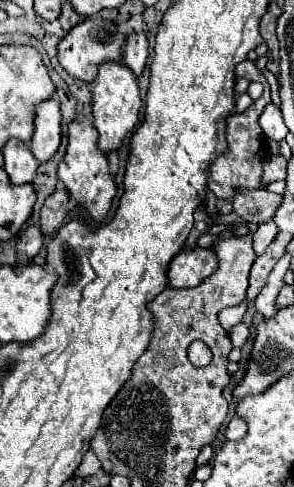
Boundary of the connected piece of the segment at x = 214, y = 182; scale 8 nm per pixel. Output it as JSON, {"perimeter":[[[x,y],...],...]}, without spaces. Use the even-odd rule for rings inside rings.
{"perimeter":[[[242,61],[236,71],[242,71],[242,75],[248,81],[258,81],[264,85],[264,93],[258,101],[254,101],[244,113],[234,113],[228,117],[226,121],[226,139],[228,139],[228,151],[222,153],[212,165],[210,165],[210,177],[208,177],[208,187],[214,191],[216,197],[220,199],[228,199],[232,201],[234,197],[234,189],[236,187],[250,187],[256,189],[260,185],[260,177],[262,177],[262,161],[264,161],[264,133],[258,125],[258,117],[262,115],[264,107],[270,103],[270,87],[264,79],[264,75],[256,69],[256,65],[252,61]]]}

